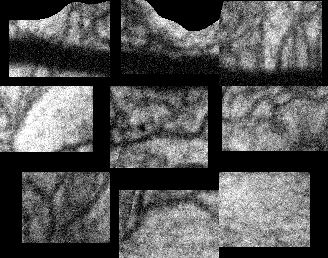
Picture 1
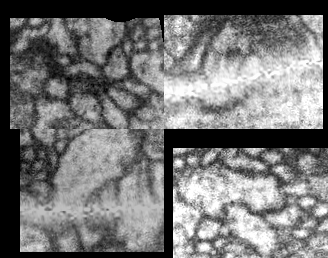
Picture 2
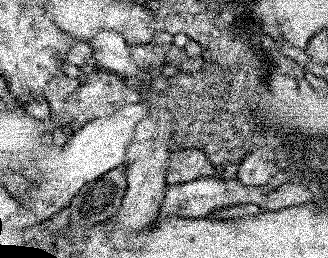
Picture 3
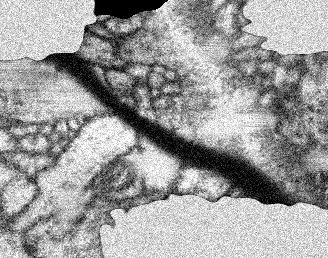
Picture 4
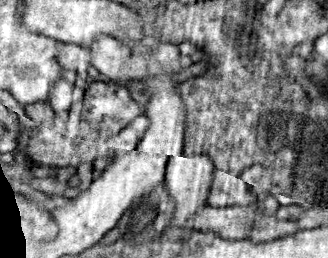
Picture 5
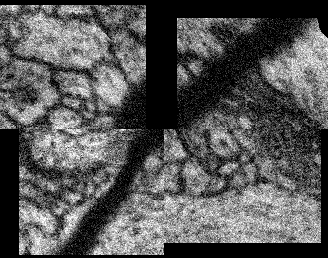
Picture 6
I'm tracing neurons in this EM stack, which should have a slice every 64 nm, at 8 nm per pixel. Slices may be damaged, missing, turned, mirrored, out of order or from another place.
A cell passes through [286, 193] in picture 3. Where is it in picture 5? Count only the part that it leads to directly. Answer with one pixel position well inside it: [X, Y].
[314, 218]

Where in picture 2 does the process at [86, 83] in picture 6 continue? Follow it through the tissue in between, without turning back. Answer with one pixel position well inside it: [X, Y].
[208, 231]

